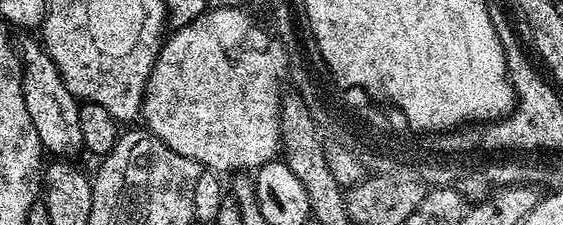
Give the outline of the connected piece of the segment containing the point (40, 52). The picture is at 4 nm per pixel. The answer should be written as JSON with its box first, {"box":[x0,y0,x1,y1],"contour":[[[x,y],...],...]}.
{"box":[20,38,83,157],"contour":[[[37,38],[26,39],[20,43],[22,60],[22,88],[24,89],[24,105],[28,109],[28,117],[32,117],[32,126],[36,128],[36,137],[40,137],[43,148],[54,157],[74,157],[77,151],[83,150],[80,133],[80,103],[64,85],[61,73],[56,69],[52,57],[45,46]]]}

